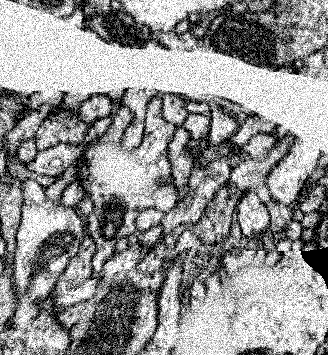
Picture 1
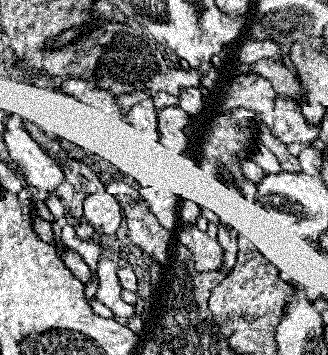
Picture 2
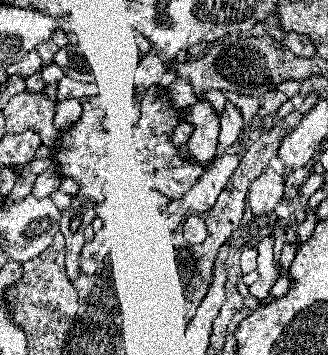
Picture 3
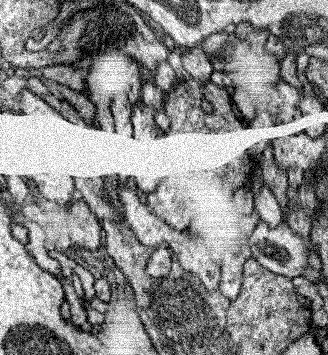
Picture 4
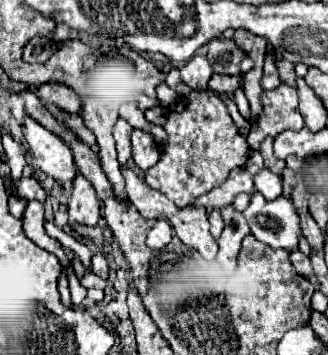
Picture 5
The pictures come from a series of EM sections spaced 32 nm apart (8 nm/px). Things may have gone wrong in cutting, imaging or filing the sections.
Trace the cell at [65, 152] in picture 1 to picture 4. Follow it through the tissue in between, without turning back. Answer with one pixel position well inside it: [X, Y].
[288, 148]

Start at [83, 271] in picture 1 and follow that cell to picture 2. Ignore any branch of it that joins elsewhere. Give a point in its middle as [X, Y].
[249, 302]

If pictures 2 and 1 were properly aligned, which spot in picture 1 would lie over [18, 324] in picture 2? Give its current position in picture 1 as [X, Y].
[295, 336]

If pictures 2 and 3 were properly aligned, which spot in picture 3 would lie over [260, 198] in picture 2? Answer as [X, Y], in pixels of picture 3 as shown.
[56, 222]

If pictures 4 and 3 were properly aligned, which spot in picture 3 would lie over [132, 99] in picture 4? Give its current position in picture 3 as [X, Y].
[218, 115]

